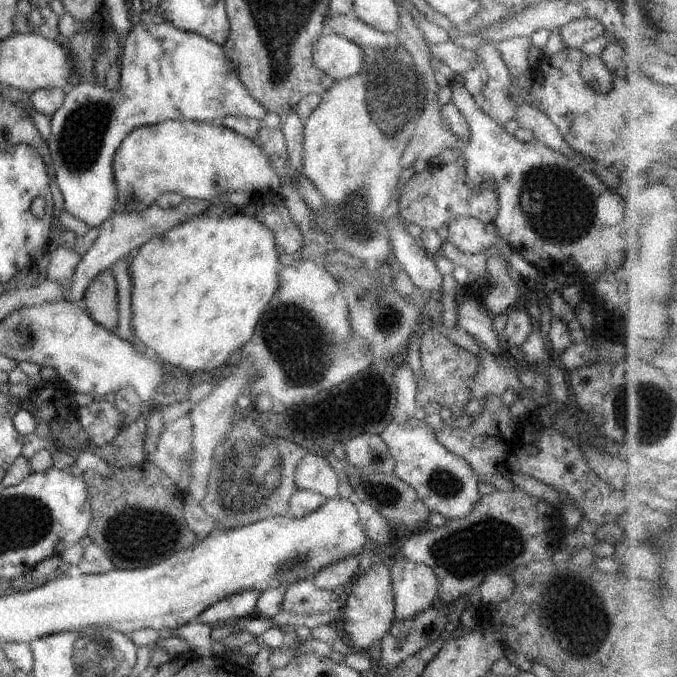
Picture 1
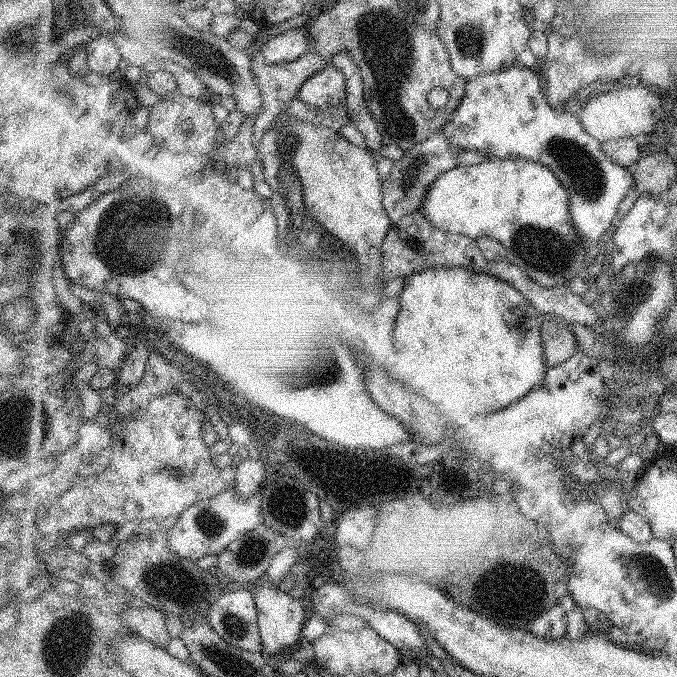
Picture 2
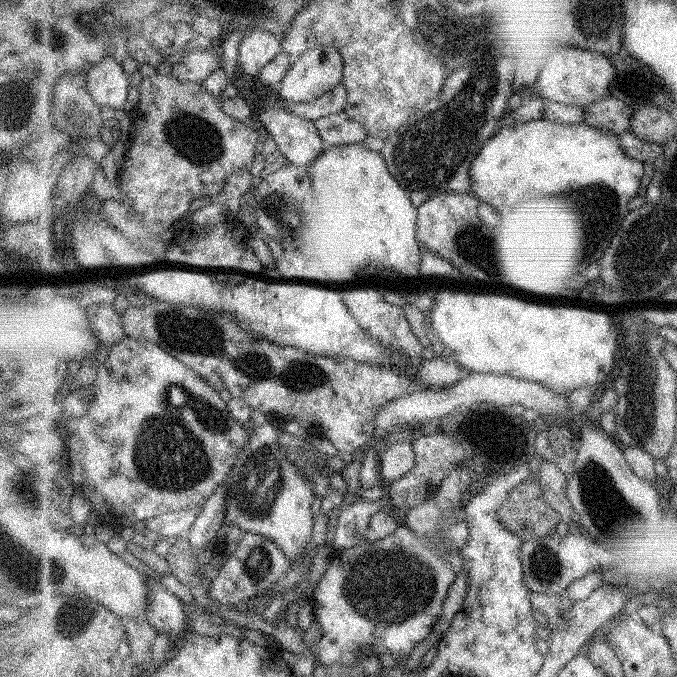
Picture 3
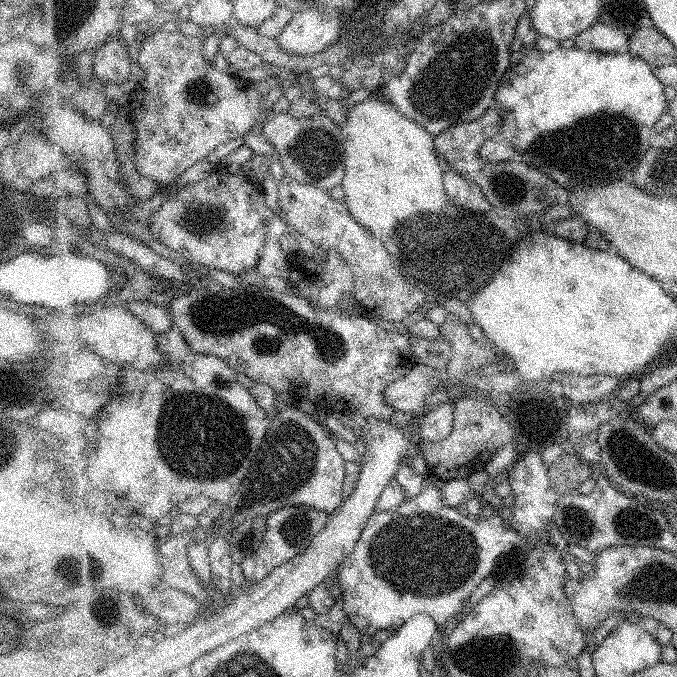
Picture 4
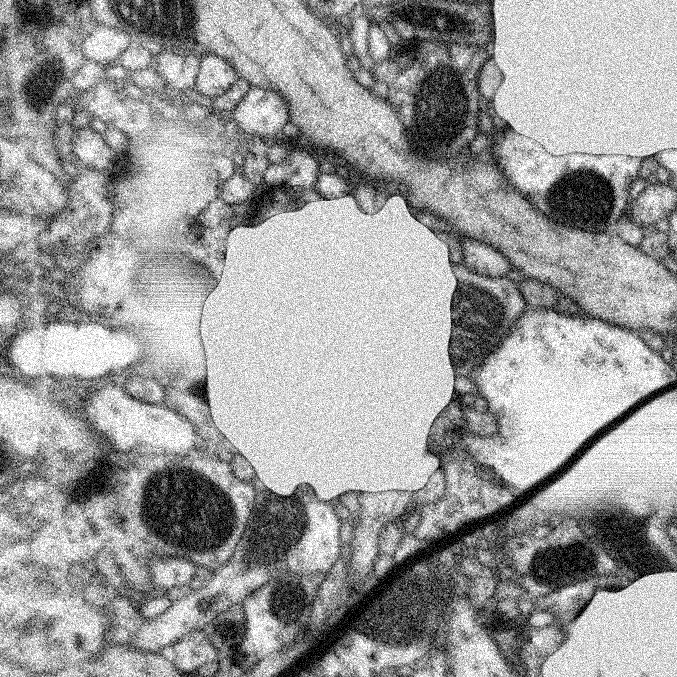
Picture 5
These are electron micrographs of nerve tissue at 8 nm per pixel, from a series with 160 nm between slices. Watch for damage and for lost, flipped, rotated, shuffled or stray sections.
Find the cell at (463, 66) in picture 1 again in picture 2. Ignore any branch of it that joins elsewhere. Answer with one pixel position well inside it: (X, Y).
(281, 85)

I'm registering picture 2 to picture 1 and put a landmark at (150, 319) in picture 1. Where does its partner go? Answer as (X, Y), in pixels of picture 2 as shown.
(506, 362)

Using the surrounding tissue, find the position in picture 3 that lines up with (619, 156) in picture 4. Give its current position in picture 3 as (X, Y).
(605, 226)

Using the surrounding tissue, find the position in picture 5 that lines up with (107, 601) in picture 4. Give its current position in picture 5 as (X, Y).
(94, 676)

